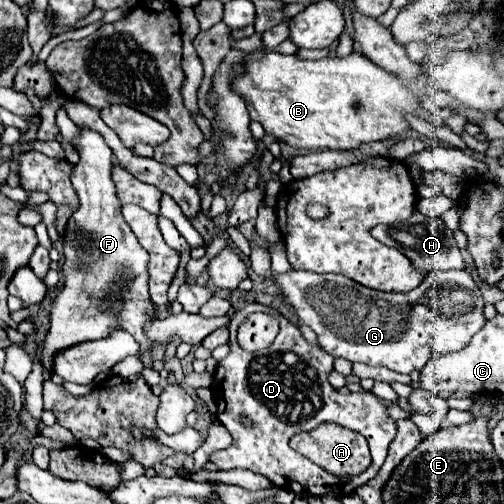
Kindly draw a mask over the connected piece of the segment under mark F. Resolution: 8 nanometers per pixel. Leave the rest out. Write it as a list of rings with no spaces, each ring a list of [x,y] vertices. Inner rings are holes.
[[[80,128],[80,136],[72,140],[80,160],[72,168],[72,186],[80,198],[80,208],[68,220],[64,234],[64,288],[52,304],[52,326],[44,338],[42,364],[52,372],[54,356],[70,346],[98,340],[108,336],[116,328],[128,330],[142,344],[140,360],[146,364],[142,376],[150,387],[157,385],[160,376],[150,370],[152,346],[144,340],[144,324],[152,318],[148,312],[154,308],[148,296],[148,252],[138,244],[130,226],[122,220],[122,204],[116,196],[112,182],[114,154],[104,138],[90,130]],[[124,308],[124,320],[120,316]]]

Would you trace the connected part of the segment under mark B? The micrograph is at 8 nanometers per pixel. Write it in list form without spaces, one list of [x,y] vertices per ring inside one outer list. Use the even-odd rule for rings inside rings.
[[[266,50],[264,54],[248,54],[246,58],[248,58],[246,60],[246,72],[236,76],[236,80],[234,80],[236,92],[240,92],[240,96],[244,96],[246,104],[248,104],[250,118],[258,120],[264,126],[266,134],[270,134],[270,136],[274,136],[278,140],[284,140],[286,144],[290,144],[294,148],[306,148],[306,150],[352,150],[352,148],[358,148],[360,144],[364,144],[364,142],[400,138],[410,128],[406,118],[404,118],[404,114],[406,112],[408,114],[418,114],[418,110],[420,110],[420,104],[416,104],[416,96],[412,96],[412,92],[408,92],[408,88],[404,88],[404,84],[400,84],[400,80],[396,80],[388,72],[382,72],[382,68],[376,68],[376,64],[372,64],[366,56],[356,54],[356,52],[352,52],[348,58],[332,56],[332,58],[322,58],[322,60],[300,60],[296,54],[284,56],[284,54],[278,54],[274,50]]]

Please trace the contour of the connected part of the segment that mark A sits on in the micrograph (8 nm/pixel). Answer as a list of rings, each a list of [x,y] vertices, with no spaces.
[[[320,424],[320,428],[316,428],[312,432],[296,434],[290,440],[290,448],[304,454],[308,460],[318,464],[332,476],[354,476],[356,474],[354,470],[364,472],[372,464],[368,442],[364,440],[364,436],[360,436],[356,432],[348,432],[346,428],[340,428],[336,424]]]

